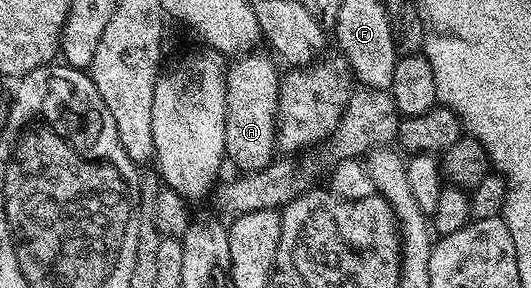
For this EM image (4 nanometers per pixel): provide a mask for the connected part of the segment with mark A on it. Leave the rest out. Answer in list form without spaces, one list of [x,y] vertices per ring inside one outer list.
[[[253,50],[237,55],[227,65],[224,73],[226,78],[224,150],[227,159],[231,163],[233,160],[240,167],[241,173],[262,170],[271,164],[278,152],[278,113],[282,72],[281,69],[276,69],[277,61],[267,51],[264,51],[265,53],[260,51]]]

